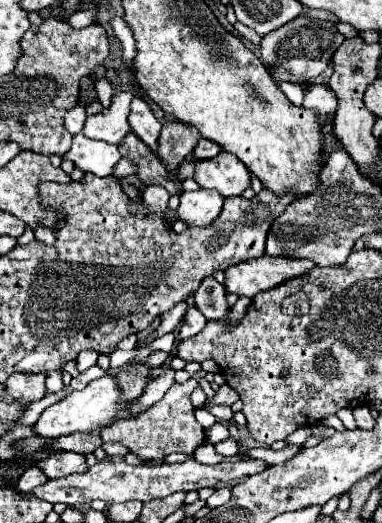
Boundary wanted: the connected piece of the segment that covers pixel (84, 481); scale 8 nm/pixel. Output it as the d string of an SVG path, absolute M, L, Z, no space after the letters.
M186 459L184 463L156 463L156 465L140 465L140 467L132 467L124 461L118 461L118 463L98 461L86 473L52 479L42 487L36 487L32 493L20 493L20 495L36 495L38 499L44 499L48 503L64 503L64 505L76 505L76 503L94 501L94 499L102 499L108 505L126 503L130 499L146 503L152 499L164 499L176 491L188 493L188 491L198 491L202 487L234 483L236 479L244 479L260 473L266 467L268 465L260 459L250 459L240 463L216 463L216 465L202 465L196 459Z

